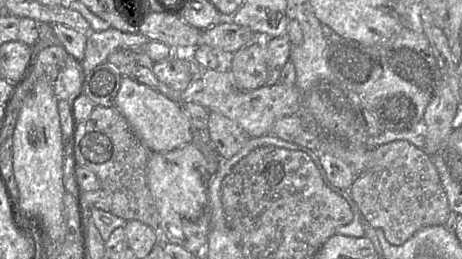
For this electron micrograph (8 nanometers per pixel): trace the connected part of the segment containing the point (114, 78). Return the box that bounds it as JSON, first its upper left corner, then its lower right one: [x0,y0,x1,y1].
[84,62,122,107]

